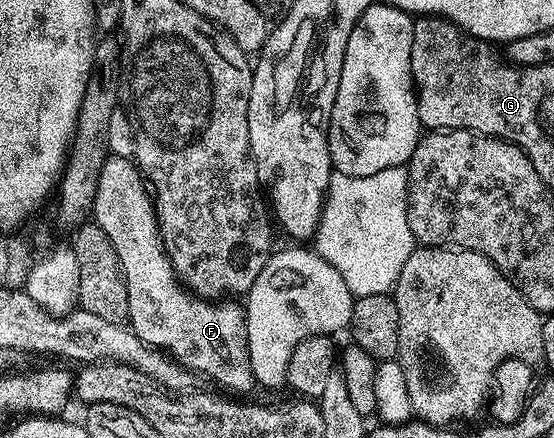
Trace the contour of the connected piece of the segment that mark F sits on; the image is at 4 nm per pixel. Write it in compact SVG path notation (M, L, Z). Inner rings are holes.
M109 156L105 160L100 179L97 180L93 221L103 229L105 236L109 236L119 257L129 292L127 322L130 330L141 341L166 352L179 366L196 375L204 374L215 382L221 382L229 390L247 390L250 386L254 387L256 380L249 360L246 309L240 303L238 306L235 303L238 301L235 300L208 300L184 285L175 267L171 265L171 257L167 254L166 247L163 246L163 237L159 234L159 219L155 216L152 191L140 167L132 159Z

